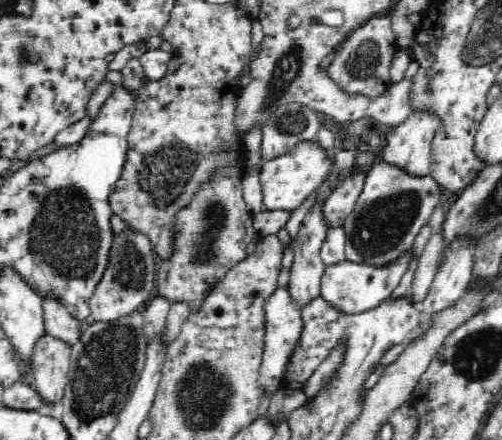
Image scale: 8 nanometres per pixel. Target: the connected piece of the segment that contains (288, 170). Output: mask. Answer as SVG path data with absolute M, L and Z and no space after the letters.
M317 140L301 141L278 157L263 160L260 164L259 178L265 209L292 212L298 208L324 181L332 164L330 156Z

